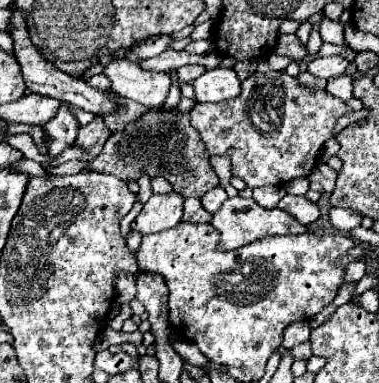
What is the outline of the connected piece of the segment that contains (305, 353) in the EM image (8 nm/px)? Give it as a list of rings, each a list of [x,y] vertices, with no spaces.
[[[304,342],[304,344],[298,344],[290,350],[292,358],[294,360],[308,360],[312,356],[312,348],[310,348],[310,342]]]

